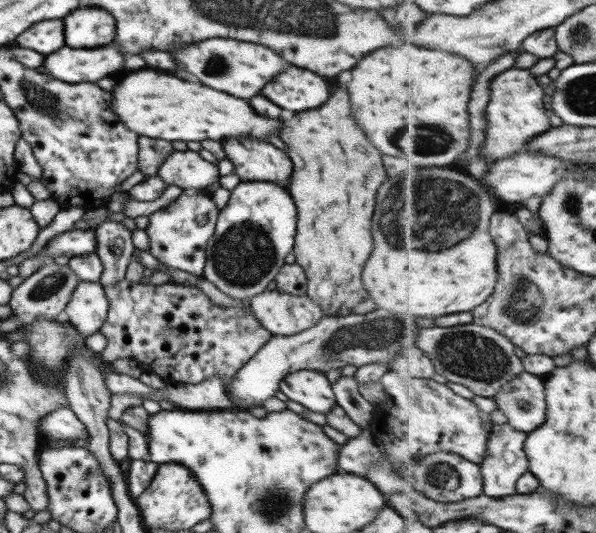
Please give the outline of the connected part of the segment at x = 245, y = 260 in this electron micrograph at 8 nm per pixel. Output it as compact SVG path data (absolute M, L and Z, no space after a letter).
M241 181L231 191L225 208L220 210L216 232L208 240L205 254L206 265L202 278L211 282L217 289L231 298L252 299L266 292L279 269L285 264L289 252L293 252L293 236L297 224L297 208L291 200L288 188L279 187L264 181Z

